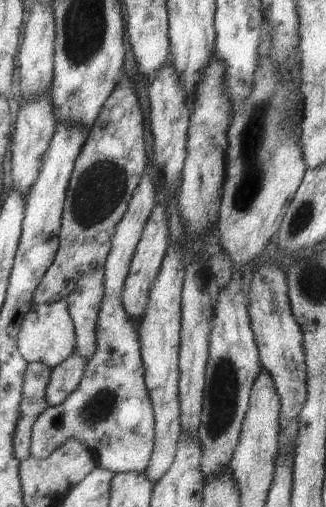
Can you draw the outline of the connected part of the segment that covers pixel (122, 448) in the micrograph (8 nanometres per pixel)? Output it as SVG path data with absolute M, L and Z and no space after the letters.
M145 170L124 220L117 226L105 272L105 298L97 330L97 352L88 360L80 387L61 406L49 407L32 430L32 456L44 459L75 438L95 452L98 464L114 473L145 472L156 443L156 412L146 384L140 324L125 310L124 292L136 249L157 204L155 184Z

